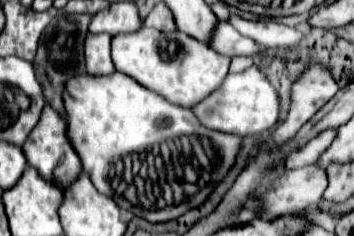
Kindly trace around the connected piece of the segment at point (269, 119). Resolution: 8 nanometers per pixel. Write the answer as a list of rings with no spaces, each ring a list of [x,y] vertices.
[[[253,65],[243,73],[227,75],[225,81],[221,83],[221,87],[217,87],[209,97],[205,97],[197,105],[193,105],[191,111],[195,113],[199,123],[207,129],[245,137],[245,135],[269,131],[277,125],[279,97],[277,97],[277,91],[273,89],[273,85],[267,81],[267,77]]]

